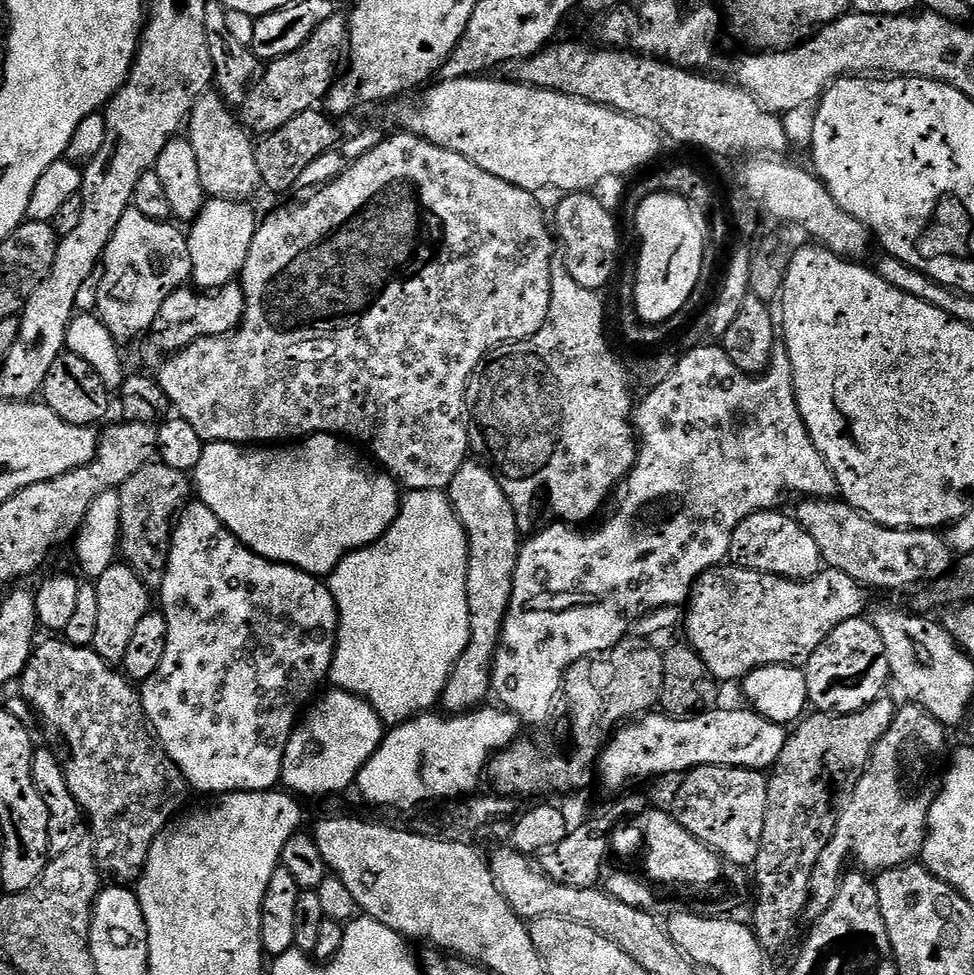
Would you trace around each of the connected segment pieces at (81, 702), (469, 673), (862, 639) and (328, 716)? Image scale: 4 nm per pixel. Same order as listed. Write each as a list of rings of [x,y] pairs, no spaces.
[[[48,638],[45,644],[37,643],[35,645],[32,656],[28,659],[28,665],[24,668],[24,673],[20,676],[18,687],[24,695],[24,700],[68,743],[68,748],[72,753],[69,754],[68,760],[63,761],[64,773],[66,774],[66,784],[70,786],[70,794],[74,794],[74,798],[78,802],[81,813],[86,817],[86,824],[92,827],[92,836],[96,839],[94,843],[94,851],[96,854],[96,865],[100,868],[101,873],[105,877],[113,876],[116,882],[136,882],[139,881],[140,873],[144,870],[144,864],[148,860],[150,854],[150,846],[154,842],[154,838],[158,838],[158,834],[166,825],[177,819],[178,813],[185,807],[184,803],[188,800],[190,789],[186,778],[182,774],[182,770],[174,763],[174,761],[164,753],[163,747],[156,734],[149,724],[144,707],[140,701],[139,691],[134,687],[133,681],[129,680],[127,675],[121,674],[107,660],[103,660],[98,653],[90,646],[87,648],[79,648],[76,644],[70,644],[63,638]]]
[[[466,462],[454,476],[454,482],[450,482],[447,488],[448,497],[452,500],[454,510],[464,527],[464,533],[468,539],[468,578],[466,590],[468,594],[468,605],[472,611],[470,618],[470,632],[472,641],[468,643],[468,648],[458,658],[458,662],[452,667],[452,672],[448,676],[448,681],[444,687],[442,697],[443,711],[448,714],[461,714],[479,709],[485,703],[484,699],[489,699],[492,691],[492,661],[496,658],[496,651],[500,648],[500,635],[504,632],[504,620],[508,617],[508,607],[512,601],[512,591],[514,590],[514,570],[518,566],[520,557],[520,546],[522,543],[522,533],[514,510],[510,506],[510,498],[498,486],[498,478],[492,469],[483,462]]]
[[[857,618],[842,622],[830,635],[814,650],[814,654],[803,665],[808,691],[809,705],[816,712],[829,712],[831,716],[854,714],[863,712],[865,708],[881,699],[885,695],[884,687],[890,684],[890,662],[886,658],[886,646],[882,642],[882,634],[872,625],[871,619]]]
[[[331,691],[307,709],[286,746],[280,779],[289,793],[300,798],[328,796],[343,788],[351,789],[362,766],[378,750],[386,735],[384,721],[365,700],[348,692]]]

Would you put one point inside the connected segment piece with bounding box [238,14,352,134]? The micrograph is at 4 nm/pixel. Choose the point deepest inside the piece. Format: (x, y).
(296, 82)

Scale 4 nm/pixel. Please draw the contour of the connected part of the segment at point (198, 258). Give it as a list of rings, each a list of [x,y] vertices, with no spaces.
[[[209,199],[204,209],[191,221],[187,229],[187,250],[192,263],[191,283],[200,290],[225,288],[244,271],[244,263],[250,254],[258,216],[252,213],[251,203],[238,200]]]

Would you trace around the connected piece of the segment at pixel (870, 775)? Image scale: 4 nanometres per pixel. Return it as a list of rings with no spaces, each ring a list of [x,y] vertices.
[[[908,702],[903,706],[897,707],[890,730],[886,730],[874,746],[862,778],[851,785],[849,792],[852,793],[845,804],[843,801],[836,817],[834,834],[826,850],[822,850],[814,866],[814,874],[810,874],[806,909],[809,921],[815,922],[829,910],[851,856],[861,864],[857,864],[861,869],[879,874],[913,863],[924,851],[928,815],[932,801],[938,796],[942,769],[950,756],[949,729],[917,704]]]

